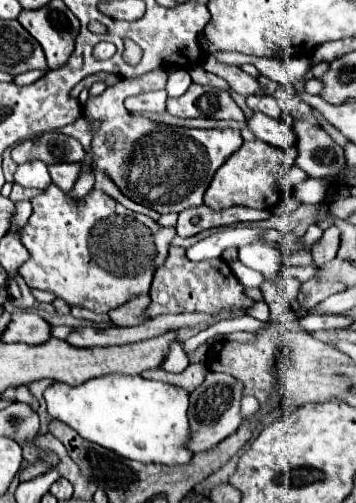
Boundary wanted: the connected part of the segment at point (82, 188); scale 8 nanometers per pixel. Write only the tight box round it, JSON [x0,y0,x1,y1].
[68,163,95,200]

